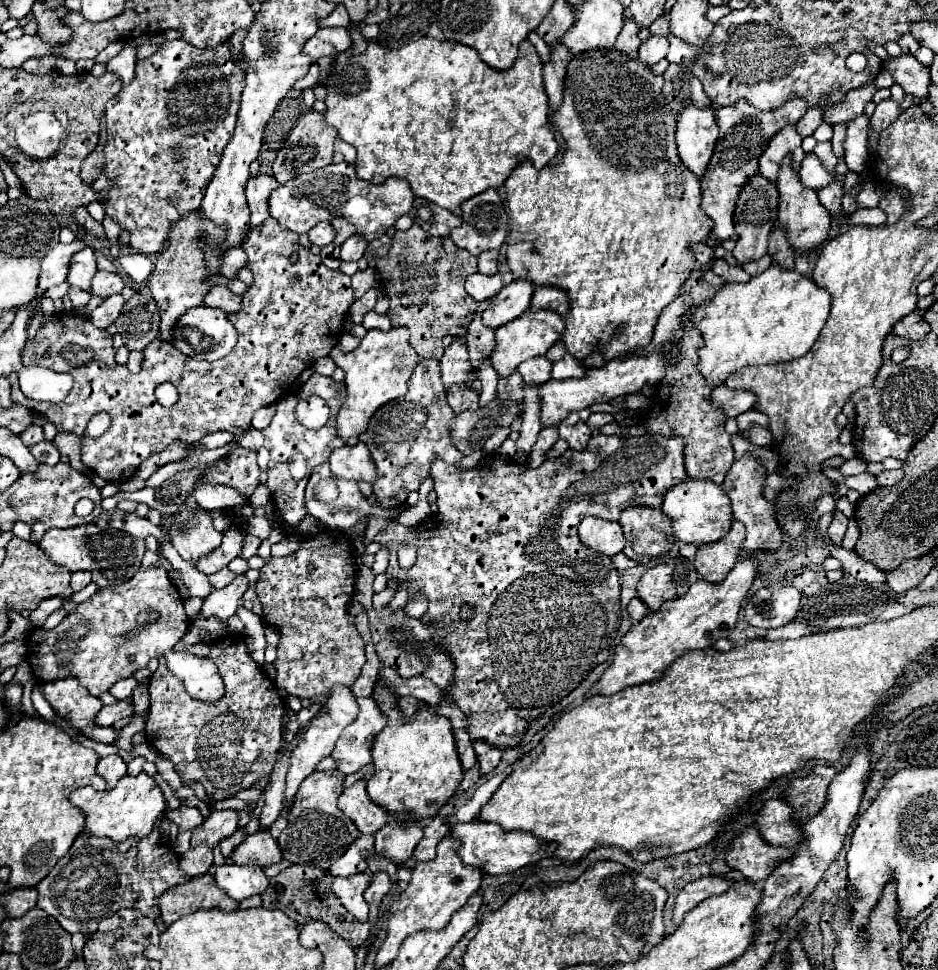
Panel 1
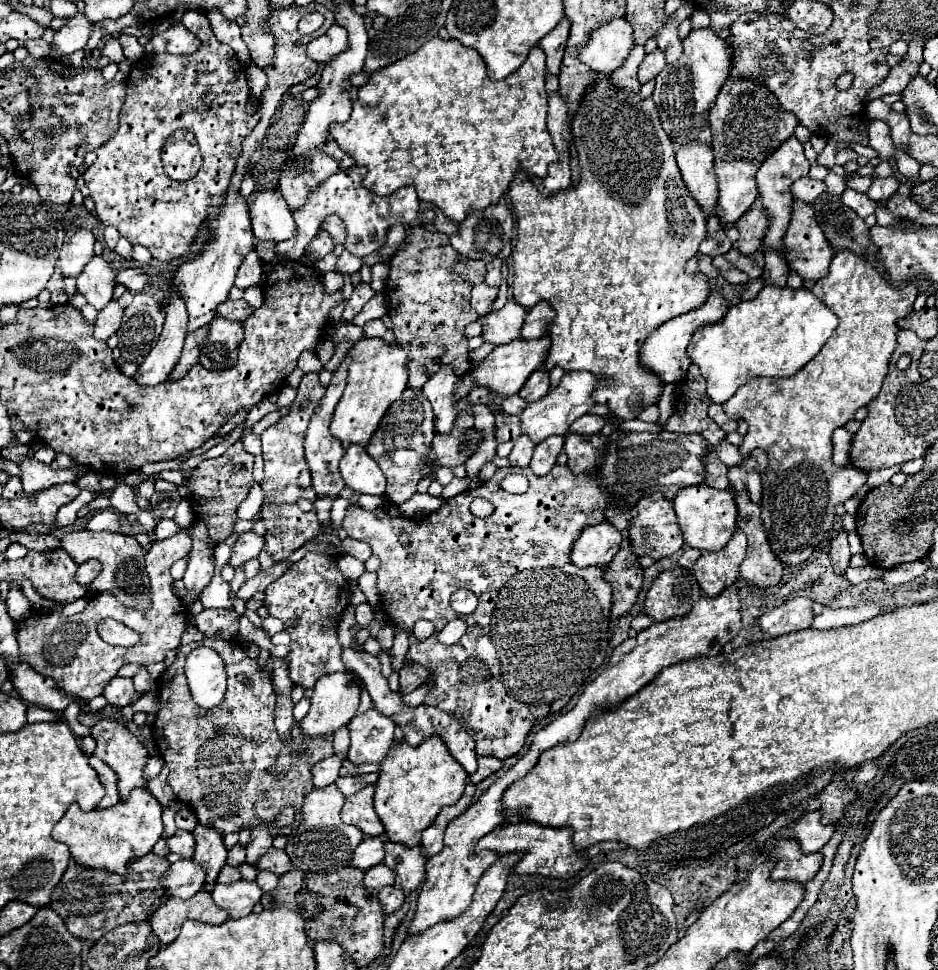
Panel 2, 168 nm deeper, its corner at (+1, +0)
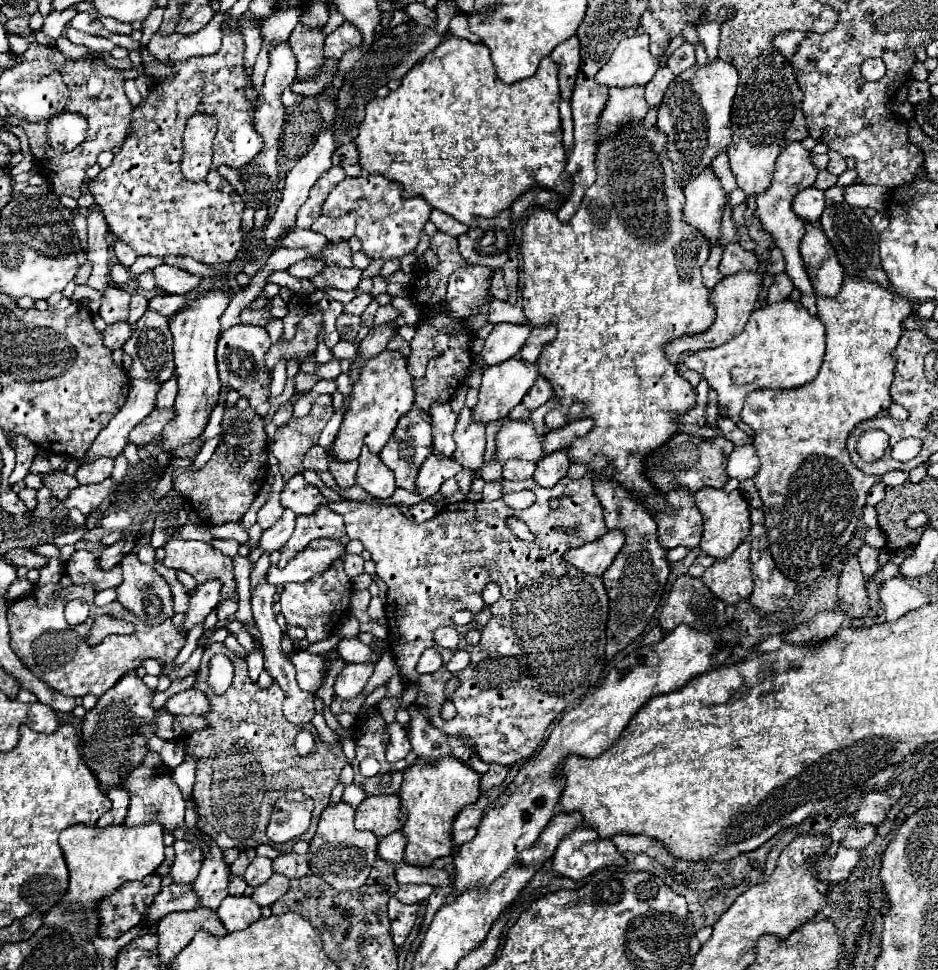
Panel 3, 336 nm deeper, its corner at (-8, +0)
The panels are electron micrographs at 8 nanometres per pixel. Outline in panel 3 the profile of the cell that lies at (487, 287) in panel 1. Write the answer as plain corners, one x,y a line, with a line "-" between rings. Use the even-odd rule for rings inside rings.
491,300
491,308
489,308
489,322
491,324
499,324
499,322
527,322
523,310
519,306
513,306
505,300

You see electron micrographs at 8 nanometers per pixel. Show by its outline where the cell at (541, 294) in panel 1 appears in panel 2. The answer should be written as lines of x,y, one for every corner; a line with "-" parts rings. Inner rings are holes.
538,302
538,306
528,310
528,316
526,316
524,328
520,332
520,338
524,338
524,340
542,338
546,334
546,326
552,320
554,320
554,310
550,310
550,306
546,302

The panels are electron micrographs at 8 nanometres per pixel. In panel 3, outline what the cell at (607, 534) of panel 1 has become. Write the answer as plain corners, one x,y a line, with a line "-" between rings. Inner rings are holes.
609,530
601,538
585,544
581,548
571,548
565,554
565,560
587,574
603,576
603,572
611,566
613,558
619,554
623,544
625,544
623,532
621,530

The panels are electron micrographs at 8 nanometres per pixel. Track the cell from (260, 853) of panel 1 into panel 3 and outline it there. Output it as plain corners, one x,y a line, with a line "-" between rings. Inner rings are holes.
287,852
287,854
279,854
273,860
273,870
287,876
287,878
301,878
305,874
309,874
309,864
307,858
295,852

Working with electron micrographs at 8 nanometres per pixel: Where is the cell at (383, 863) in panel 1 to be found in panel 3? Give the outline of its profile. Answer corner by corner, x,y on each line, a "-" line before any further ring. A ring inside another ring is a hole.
397,896
389,898
389,918
391,918
391,936
395,946
401,946
405,936
411,932
415,924
415,916
419,912
419,906
405,906
403,902
397,902

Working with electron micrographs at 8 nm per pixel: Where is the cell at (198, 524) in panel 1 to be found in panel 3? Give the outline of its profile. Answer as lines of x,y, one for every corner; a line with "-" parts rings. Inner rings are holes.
209,578
209,582
203,582
201,586
197,586
191,594
189,610
185,614
187,616
185,628
181,632
187,634
195,624
203,622
207,614
219,604
219,600
221,600
221,582
217,582
217,578

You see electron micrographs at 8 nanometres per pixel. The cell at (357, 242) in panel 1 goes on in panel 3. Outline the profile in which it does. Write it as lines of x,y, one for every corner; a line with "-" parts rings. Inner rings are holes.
327,266
317,274
317,278
311,278
317,290
327,290
327,288
341,288
341,290
355,290
361,280
361,270
357,266
351,268
337,268
337,266

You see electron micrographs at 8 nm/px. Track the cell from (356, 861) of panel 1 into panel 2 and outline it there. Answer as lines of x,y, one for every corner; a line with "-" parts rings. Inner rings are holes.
376,836
376,838
364,838
356,852
354,852
354,858
352,858
352,866
360,868
360,870
368,870
376,864
380,864
384,860
384,844
382,840

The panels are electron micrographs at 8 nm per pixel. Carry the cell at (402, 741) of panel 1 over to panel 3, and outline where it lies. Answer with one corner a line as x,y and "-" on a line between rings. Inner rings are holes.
449,756
439,758
439,762
425,762
423,758
417,758
413,766
403,770
399,810
405,818
401,828
407,838
405,862
431,866
433,860
453,854
453,844
449,838
451,822
463,806
473,804
479,798
479,778
481,776
471,766
463,766
463,762

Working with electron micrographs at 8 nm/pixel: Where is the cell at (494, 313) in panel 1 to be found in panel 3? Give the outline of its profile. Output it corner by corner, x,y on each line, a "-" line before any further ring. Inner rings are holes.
497,324
491,334
485,338
485,346
483,346
483,360
487,366
499,364
503,360
513,358
515,354
519,354
521,346
525,344
527,336
529,336
531,324

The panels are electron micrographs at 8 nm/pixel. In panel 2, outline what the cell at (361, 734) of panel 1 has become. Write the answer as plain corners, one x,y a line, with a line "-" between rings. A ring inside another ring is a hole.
368,710
360,716
354,716
348,728
352,734
352,744
348,750
350,762
380,764
388,756
388,750
394,744
396,728
396,724
388,716
380,714
378,710

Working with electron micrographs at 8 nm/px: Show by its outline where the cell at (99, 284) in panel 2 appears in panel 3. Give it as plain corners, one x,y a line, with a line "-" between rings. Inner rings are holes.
109,284
103,290
103,294
101,294
99,316
107,324
113,324
113,322
119,322
119,320
127,320
127,316
129,316
129,300
131,300
131,296
125,290

